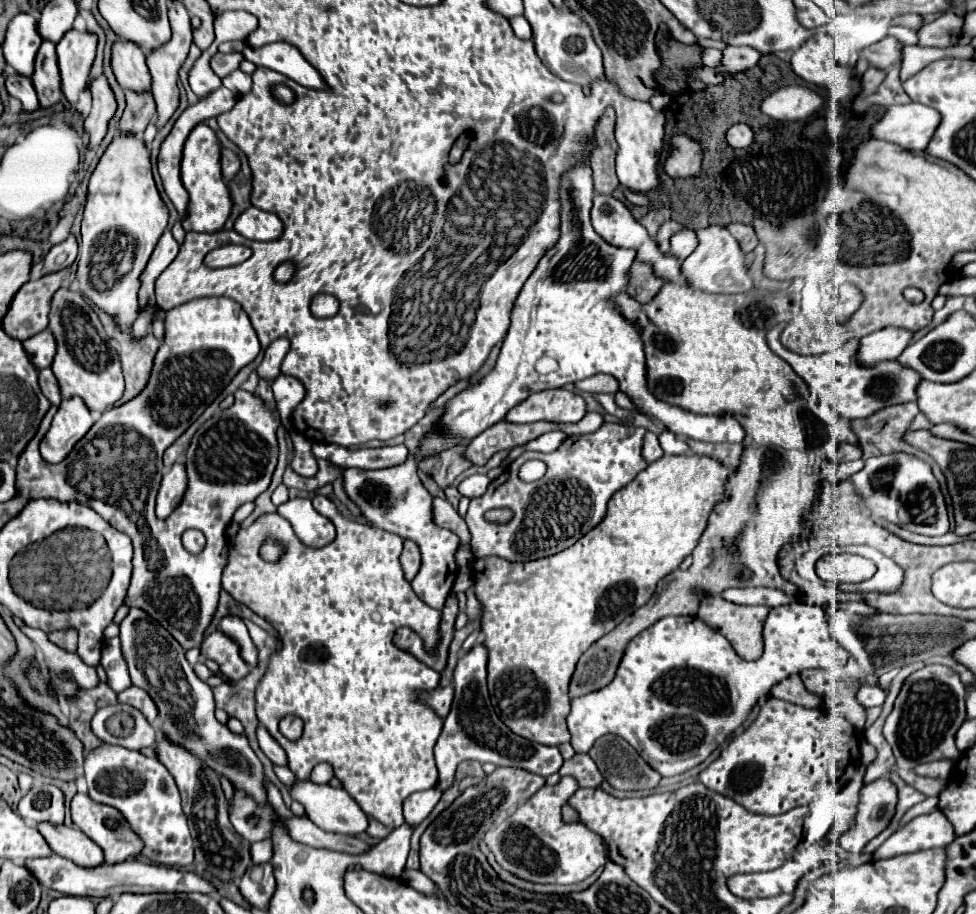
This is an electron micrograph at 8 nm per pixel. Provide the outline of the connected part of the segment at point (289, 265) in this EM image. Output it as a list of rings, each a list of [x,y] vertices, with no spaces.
[[[283,262],[281,266],[275,268],[275,280],[277,282],[289,282],[295,274],[295,264],[293,262]]]

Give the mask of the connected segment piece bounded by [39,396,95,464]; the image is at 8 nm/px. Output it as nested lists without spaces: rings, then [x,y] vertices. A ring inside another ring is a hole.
[[[77,396],[71,400],[63,400],[47,436],[41,440],[41,456],[49,464],[59,464],[69,456],[73,446],[89,432],[93,424],[91,412],[85,408],[83,400]]]

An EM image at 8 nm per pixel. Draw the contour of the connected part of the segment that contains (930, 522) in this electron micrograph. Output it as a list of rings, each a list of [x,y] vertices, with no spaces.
[[[893,452],[887,456],[875,456],[865,462],[865,468],[851,476],[851,482],[863,494],[863,502],[867,508],[875,508],[877,518],[887,518],[897,522],[911,532],[925,536],[941,536],[949,532],[949,516],[947,506],[939,488],[937,478],[931,472],[931,466],[911,454]]]

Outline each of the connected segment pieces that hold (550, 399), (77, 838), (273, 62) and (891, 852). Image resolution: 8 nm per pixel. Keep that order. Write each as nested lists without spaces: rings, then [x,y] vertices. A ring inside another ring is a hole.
[[[565,388],[543,390],[539,394],[529,396],[525,402],[515,406],[507,420],[515,424],[531,424],[531,422],[555,422],[555,424],[575,424],[587,414],[585,400],[569,392]]]
[[[39,824],[37,830],[45,836],[51,850],[63,858],[69,858],[77,866],[99,866],[103,864],[103,850],[91,842],[79,828],[65,824]]]
[[[275,42],[275,44],[261,46],[261,48],[251,48],[247,45],[242,54],[246,60],[257,64],[258,67],[262,66],[281,72],[307,88],[313,88],[313,90],[325,88],[321,74],[301,56],[301,52],[295,46],[287,42]]]
[[[935,810],[925,816],[913,818],[909,824],[905,824],[901,830],[897,830],[875,854],[873,858],[891,858],[899,854],[929,850],[937,846],[947,846],[955,840],[955,832],[951,828],[951,822],[943,812]]]

